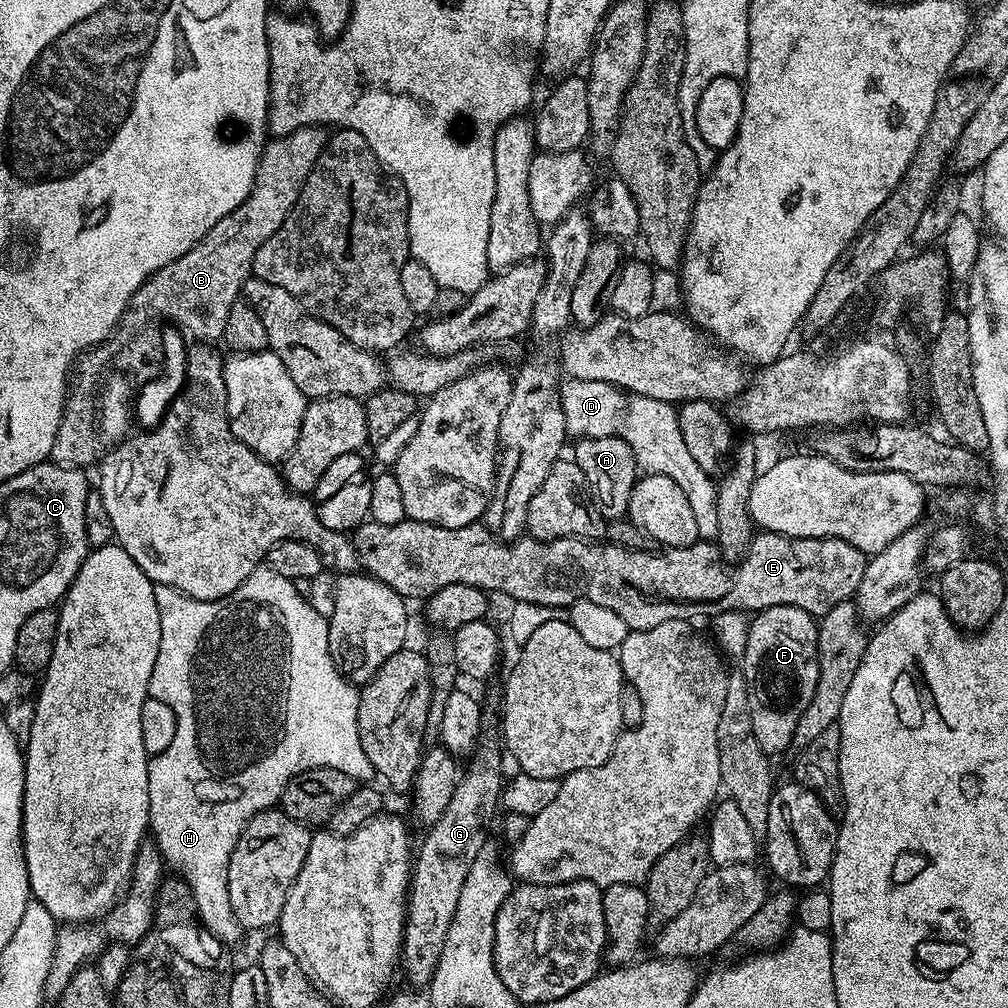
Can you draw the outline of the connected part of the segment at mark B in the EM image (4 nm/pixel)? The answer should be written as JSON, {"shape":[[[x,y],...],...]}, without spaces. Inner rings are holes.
{"shape":[[[307,126],[298,128],[293,132],[287,132],[285,136],[277,136],[265,143],[260,160],[256,163],[256,173],[252,179],[249,194],[222,222],[218,222],[210,229],[202,239],[196,243],[182,258],[162,266],[153,276],[132,295],[133,300],[140,300],[140,304],[148,304],[148,308],[156,308],[156,312],[162,312],[165,316],[172,315],[182,324],[193,327],[196,338],[203,338],[208,342],[216,342],[224,335],[224,327],[230,314],[230,306],[234,306],[236,300],[241,299],[244,281],[250,275],[252,259],[258,254],[258,246],[286,222],[290,210],[298,202],[302,186],[306,178],[312,172],[312,168],[318,162],[322,150],[328,145],[329,133],[320,126]]]}

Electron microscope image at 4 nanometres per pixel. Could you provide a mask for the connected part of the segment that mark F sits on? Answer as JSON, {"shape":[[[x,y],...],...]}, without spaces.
{"shape":[[[770,606],[759,609],[755,615],[756,617],[751,617],[748,626],[748,641],[742,657],[744,681],[750,702],[750,722],[754,726],[754,738],[758,738],[758,746],[762,746],[764,752],[775,754],[792,748],[792,734],[798,726],[798,718],[802,718],[818,686],[818,624],[809,612],[798,610],[798,606]]]}

